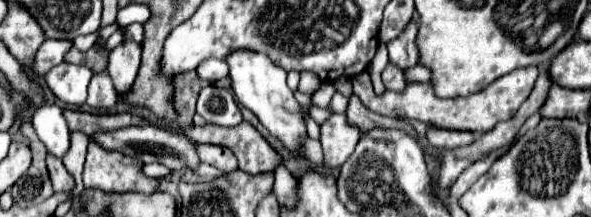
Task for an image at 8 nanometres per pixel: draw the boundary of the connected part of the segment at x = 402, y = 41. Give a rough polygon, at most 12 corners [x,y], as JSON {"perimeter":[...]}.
{"perimeter":[[417,23],[387,43],[391,65],[405,71],[419,63]]}

